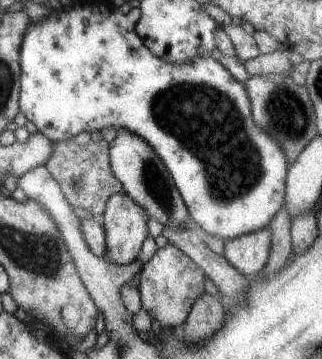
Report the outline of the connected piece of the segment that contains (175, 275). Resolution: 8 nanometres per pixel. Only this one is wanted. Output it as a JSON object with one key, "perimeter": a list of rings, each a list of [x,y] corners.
{"perimeter":[[[167,243],[158,248],[152,257],[143,265],[139,271],[137,292],[141,301],[141,307],[156,319],[162,328],[172,331],[181,330],[186,321],[191,305],[204,294],[205,273],[186,257],[174,244]]]}

